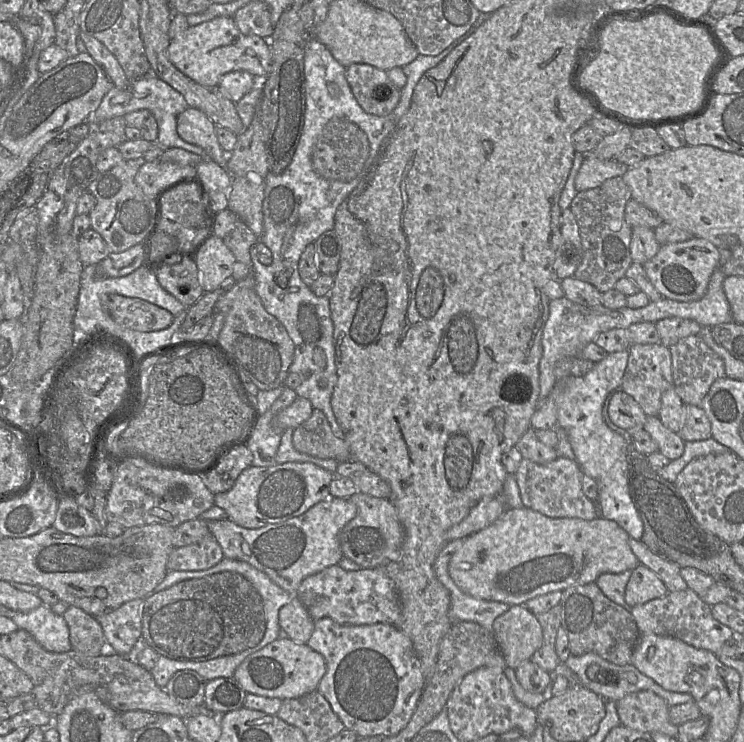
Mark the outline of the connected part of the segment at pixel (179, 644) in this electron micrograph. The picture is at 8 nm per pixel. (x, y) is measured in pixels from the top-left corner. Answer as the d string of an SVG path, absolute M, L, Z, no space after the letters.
M237 572L184 580L144 599L142 639L146 646L169 659L199 663L238 654L258 645L265 630L261 597Z

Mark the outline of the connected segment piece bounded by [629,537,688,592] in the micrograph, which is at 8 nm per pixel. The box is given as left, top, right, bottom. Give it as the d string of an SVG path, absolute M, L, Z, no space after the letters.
M630 537L629 545L639 564L652 570L665 584L669 592L682 591L688 588L680 575L680 567L650 551L642 541Z

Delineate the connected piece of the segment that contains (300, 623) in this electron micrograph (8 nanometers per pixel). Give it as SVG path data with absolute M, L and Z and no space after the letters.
M294 598L279 611L279 625L289 638L307 644L313 631L314 620L298 598Z

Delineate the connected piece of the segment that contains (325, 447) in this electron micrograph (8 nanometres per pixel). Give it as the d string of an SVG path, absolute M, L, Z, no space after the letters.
M313 409L311 416L293 431L294 448L304 454L321 459L345 462L351 459L346 441L336 437L325 414Z

